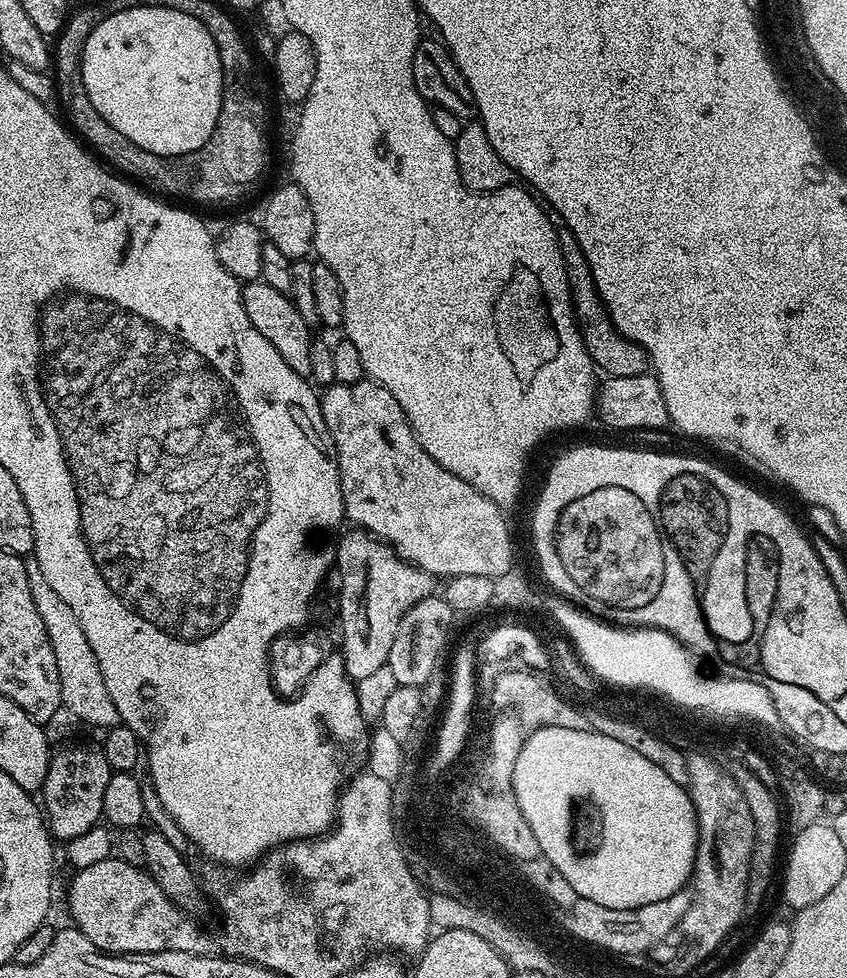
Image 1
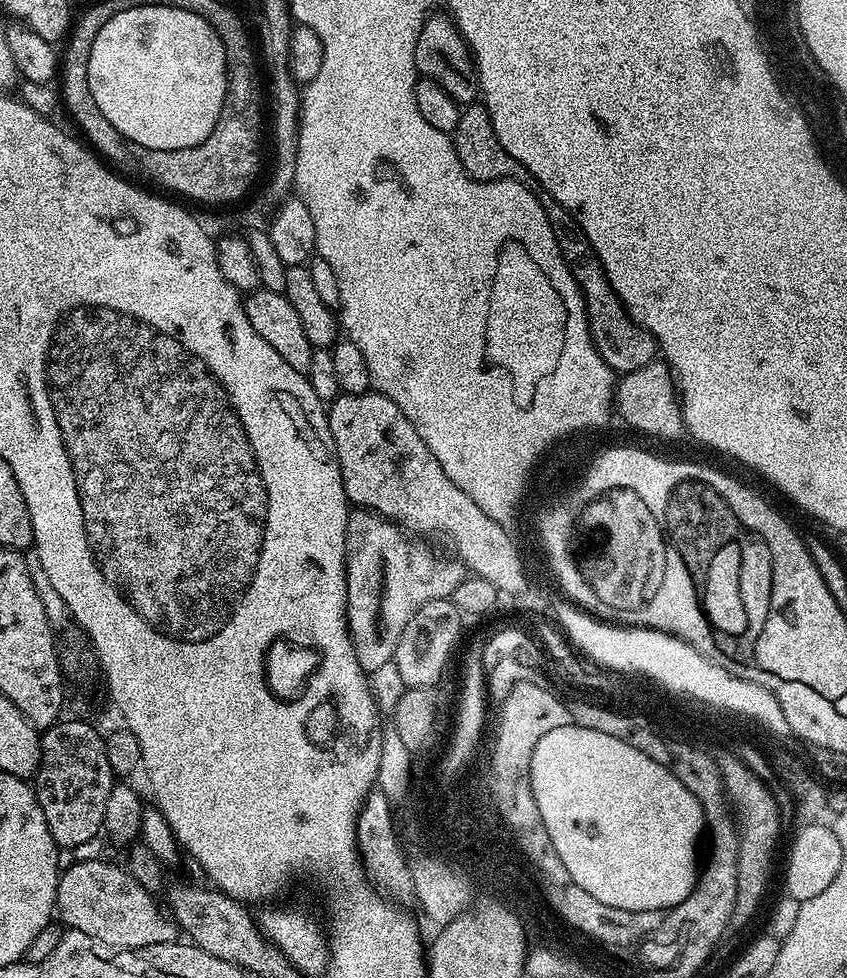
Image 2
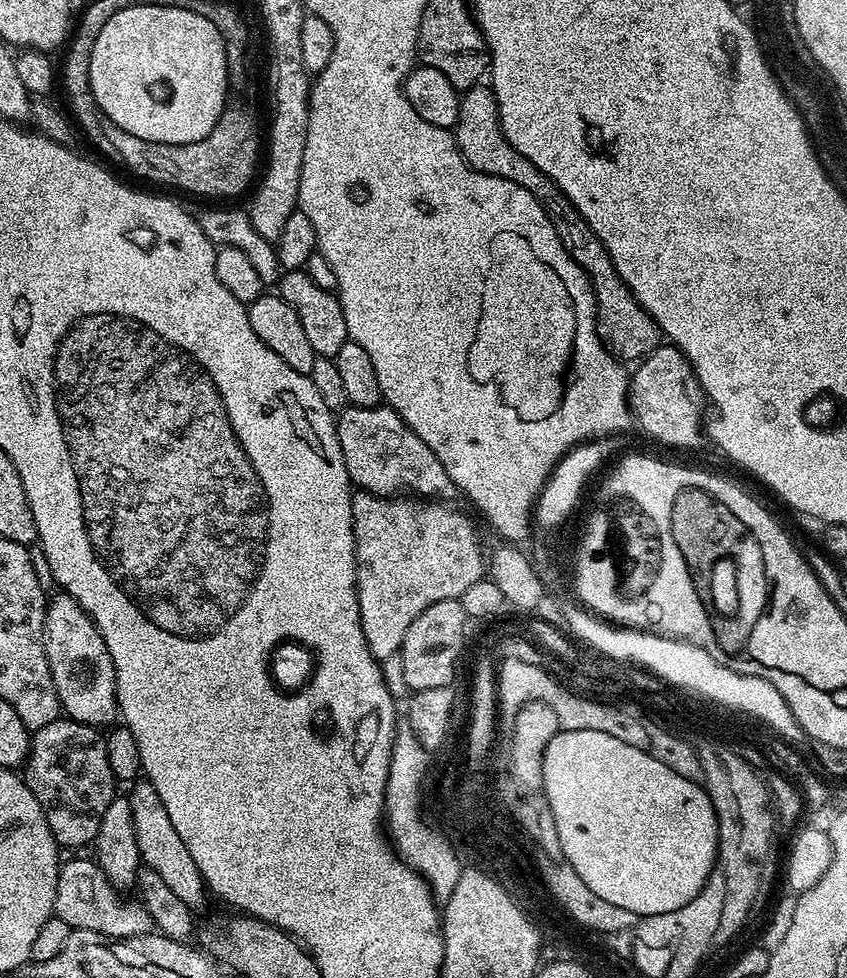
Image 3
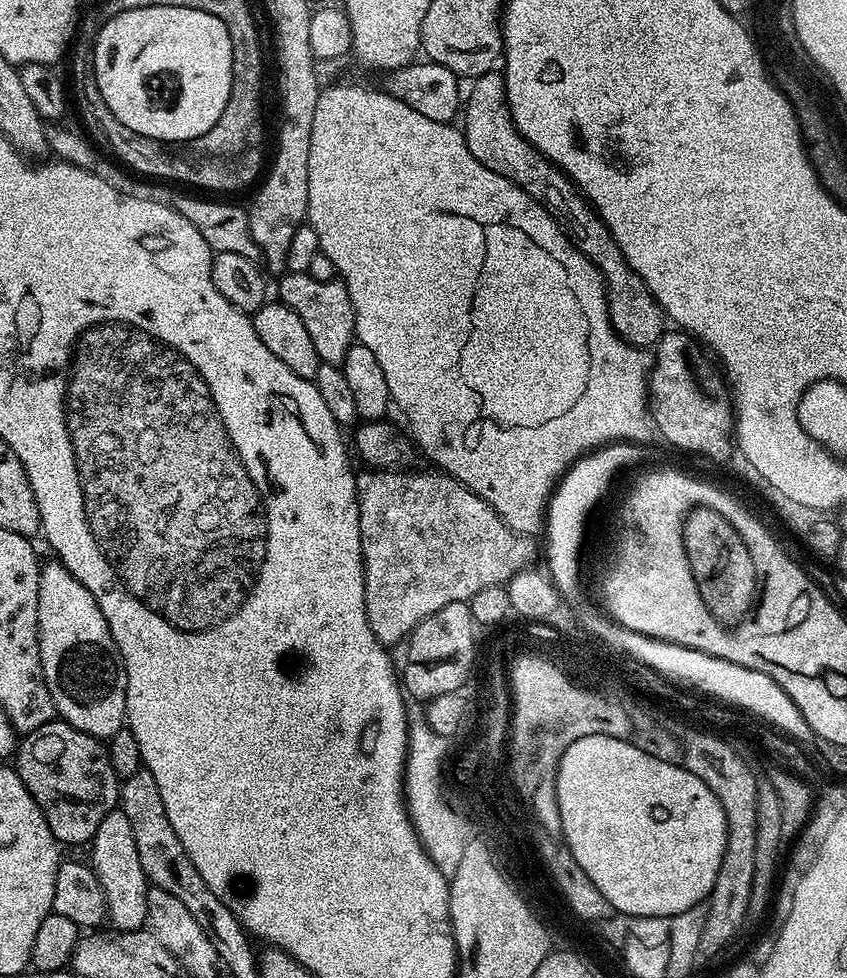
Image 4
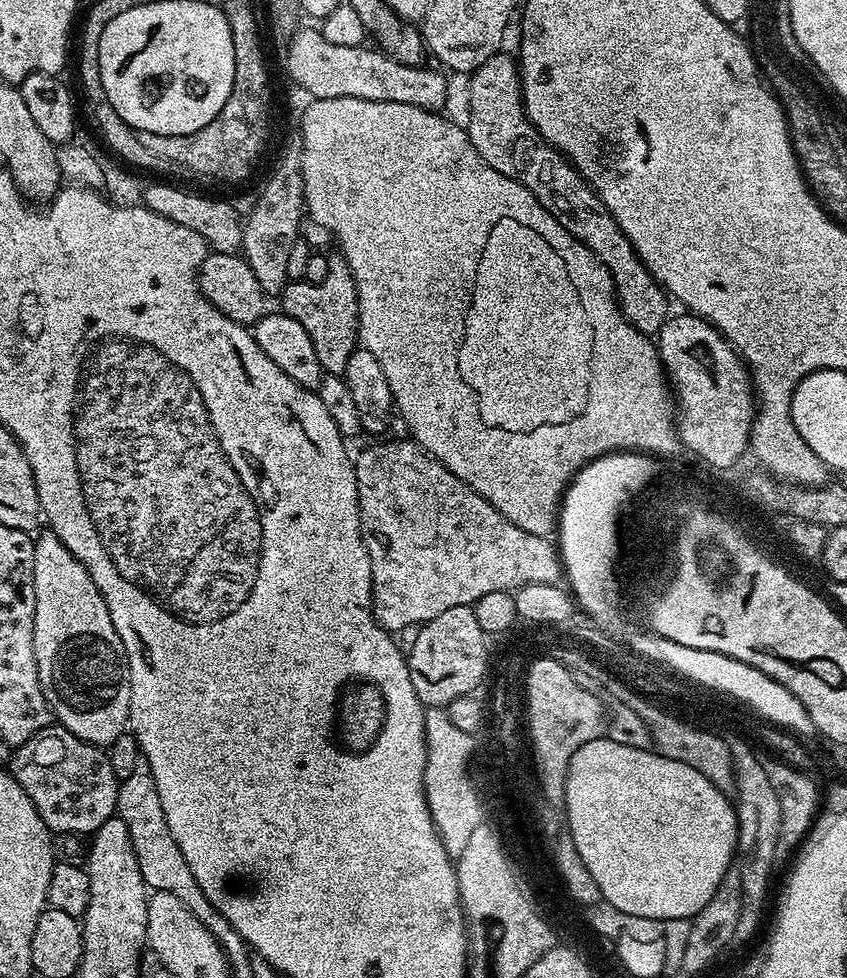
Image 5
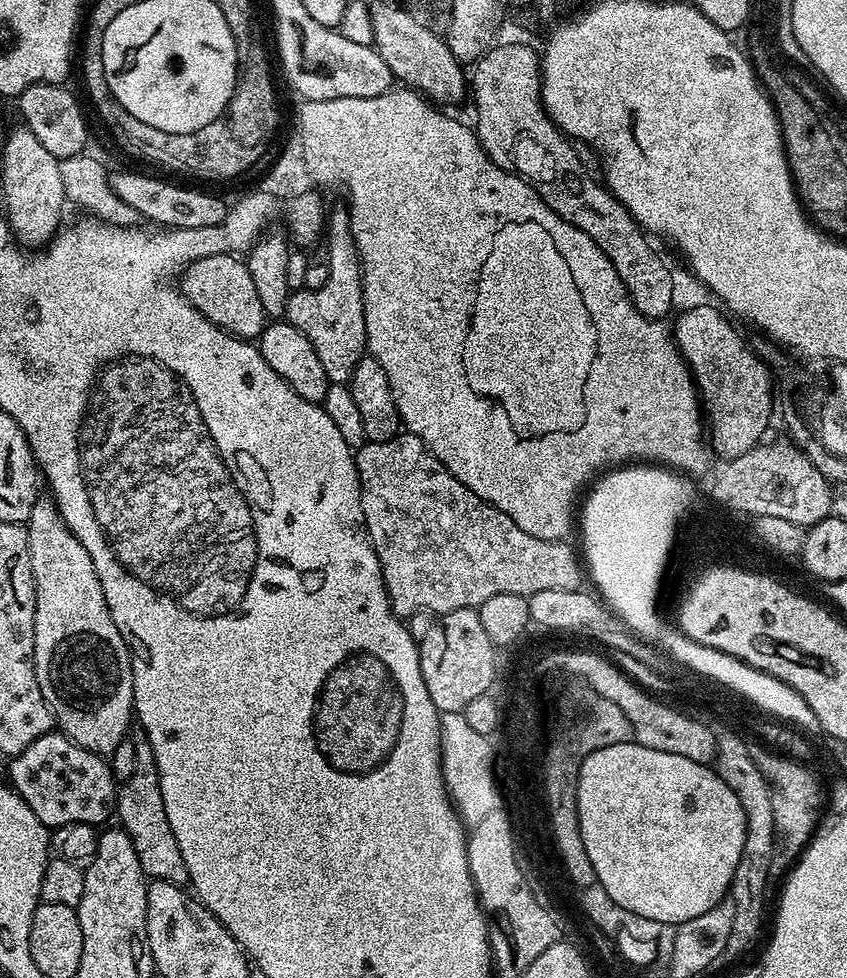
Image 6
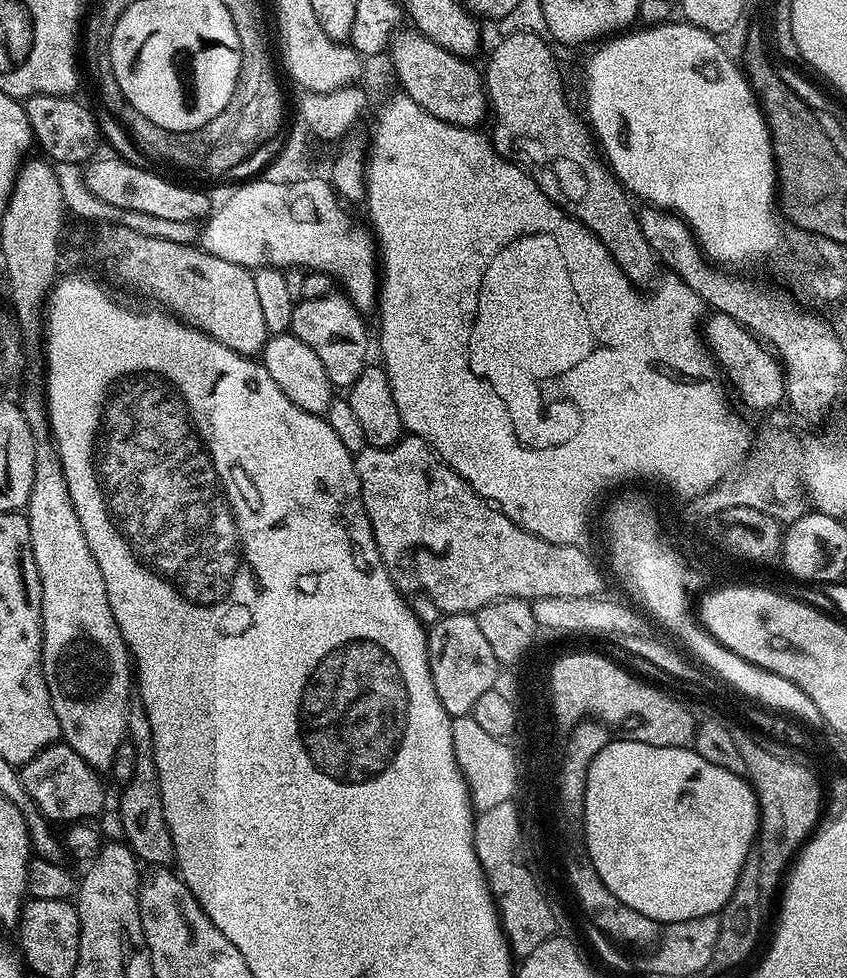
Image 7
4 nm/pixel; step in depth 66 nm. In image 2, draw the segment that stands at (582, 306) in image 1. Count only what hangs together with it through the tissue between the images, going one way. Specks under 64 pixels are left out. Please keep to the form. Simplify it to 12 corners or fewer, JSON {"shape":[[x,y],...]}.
{"shape":[[542,203],[584,296],[592,345],[613,373],[657,359],[574,217]]}

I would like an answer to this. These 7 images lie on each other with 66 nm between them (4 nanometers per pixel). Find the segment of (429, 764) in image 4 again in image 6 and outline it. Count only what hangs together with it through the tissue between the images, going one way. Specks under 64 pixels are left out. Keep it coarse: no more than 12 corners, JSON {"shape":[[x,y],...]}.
{"shape":[[464,714],[440,716],[444,786],[472,827],[497,808],[488,745]]}

